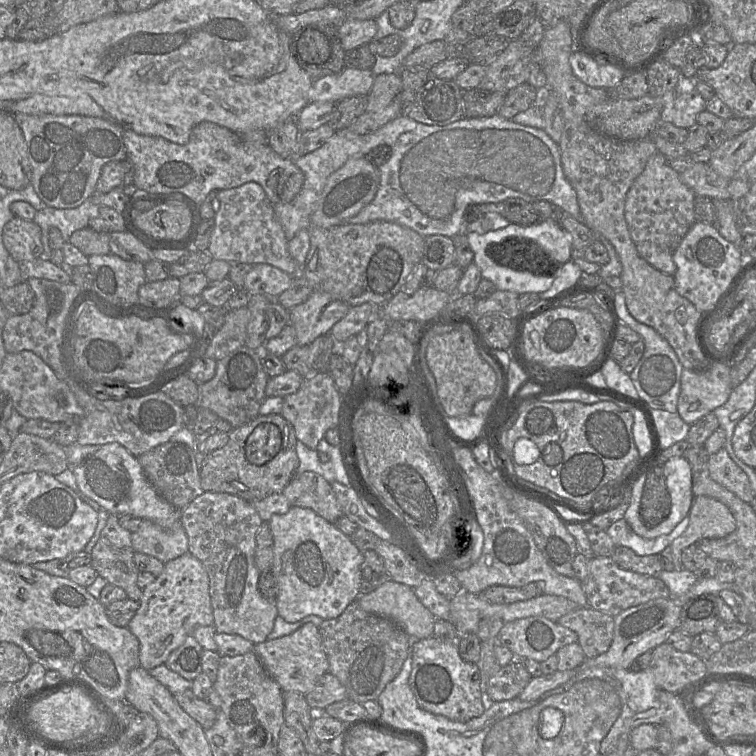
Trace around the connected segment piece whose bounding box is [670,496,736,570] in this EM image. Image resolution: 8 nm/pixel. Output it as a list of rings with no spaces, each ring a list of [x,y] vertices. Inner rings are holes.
[[[708,496],[694,497],[687,528],[670,545],[674,570],[682,568],[681,553],[685,548],[703,539],[726,537],[735,529],[735,519],[727,506]]]

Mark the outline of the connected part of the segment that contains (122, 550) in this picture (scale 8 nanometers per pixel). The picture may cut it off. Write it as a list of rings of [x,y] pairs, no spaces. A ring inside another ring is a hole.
[[[109,514],[107,523],[91,551],[91,566],[98,576],[108,583],[122,588],[129,599],[139,601],[142,589],[137,586],[137,570],[134,561],[131,532],[121,527],[118,515]]]

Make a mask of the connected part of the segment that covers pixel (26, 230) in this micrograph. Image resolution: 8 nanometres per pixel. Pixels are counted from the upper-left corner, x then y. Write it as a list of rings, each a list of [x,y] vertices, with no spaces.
[[[13,217],[3,227],[2,241],[9,255],[18,263],[41,257],[41,229],[33,220]]]

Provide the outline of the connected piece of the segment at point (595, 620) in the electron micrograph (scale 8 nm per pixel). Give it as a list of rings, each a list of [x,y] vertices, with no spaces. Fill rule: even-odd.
[[[589,606],[578,607],[557,620],[561,626],[574,631],[586,659],[605,653],[614,636],[614,617]]]

